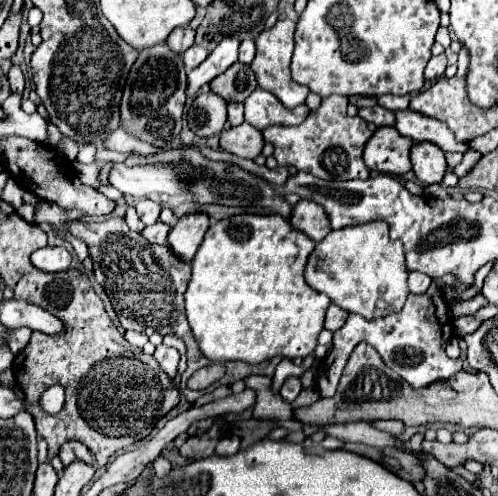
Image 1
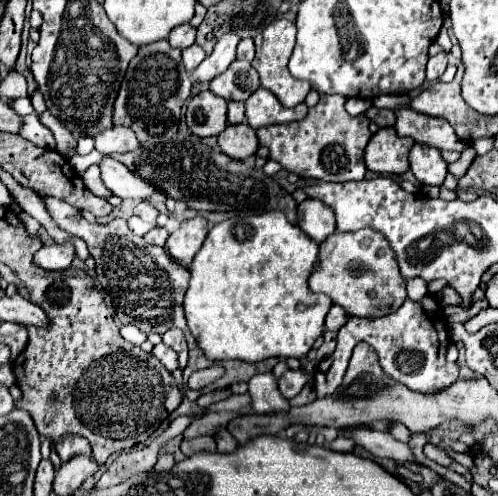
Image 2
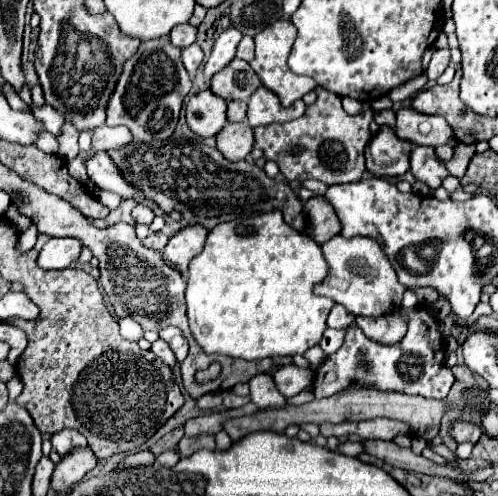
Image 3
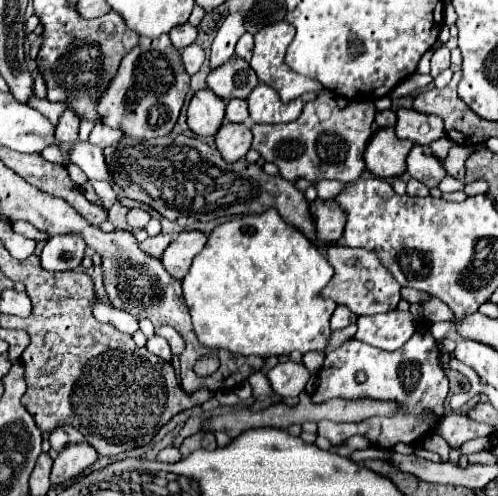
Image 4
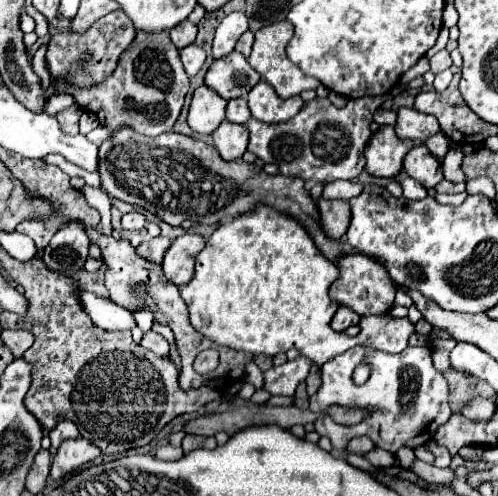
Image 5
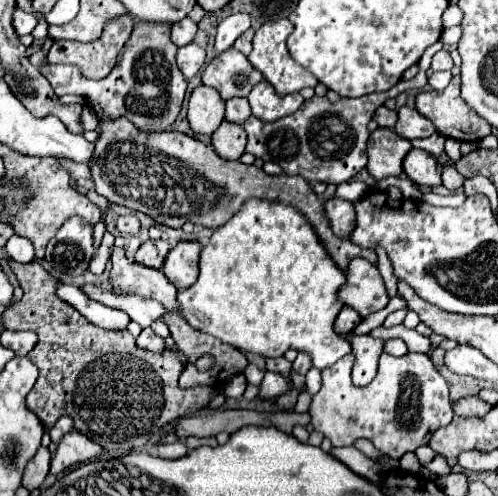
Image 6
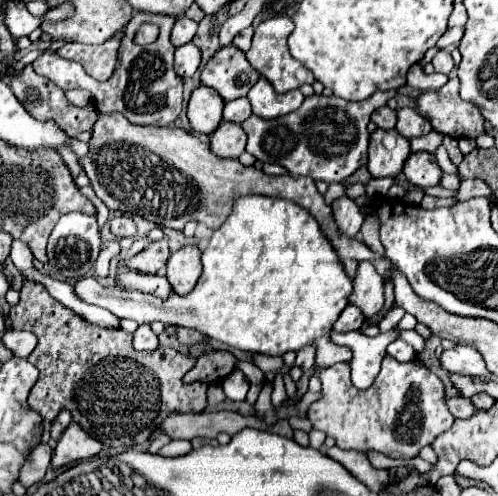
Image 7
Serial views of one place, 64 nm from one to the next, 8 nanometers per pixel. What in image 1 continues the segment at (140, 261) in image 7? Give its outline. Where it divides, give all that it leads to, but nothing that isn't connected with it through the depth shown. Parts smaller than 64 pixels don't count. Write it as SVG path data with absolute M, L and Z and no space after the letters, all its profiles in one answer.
M156 222L152 226L146 226L142 230L142 236L150 242L150 244L166 244L166 236L170 232L170 226L168 224L162 224L162 222Z

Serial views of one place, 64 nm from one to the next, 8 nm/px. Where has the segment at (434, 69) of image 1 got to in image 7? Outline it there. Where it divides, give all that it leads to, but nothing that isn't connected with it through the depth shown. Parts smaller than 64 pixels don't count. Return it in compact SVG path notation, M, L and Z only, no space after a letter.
M438 50L432 64L434 64L436 72L442 72L442 74L450 74L450 70L454 68L454 60L452 60L450 52L446 52L446 50Z

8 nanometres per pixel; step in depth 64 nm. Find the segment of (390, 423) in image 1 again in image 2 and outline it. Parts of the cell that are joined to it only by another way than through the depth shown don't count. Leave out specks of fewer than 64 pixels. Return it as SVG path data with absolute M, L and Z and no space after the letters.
M392 422L389 433L398 441L408 443L411 438L411 432L399 422Z

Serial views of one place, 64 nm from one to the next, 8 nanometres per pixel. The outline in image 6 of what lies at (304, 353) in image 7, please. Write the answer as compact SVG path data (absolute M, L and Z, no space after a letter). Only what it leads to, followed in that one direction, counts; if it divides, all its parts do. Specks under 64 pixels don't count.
M298 352L298 358L294 360L292 370L300 372L300 374L306 374L310 368L312 368L312 358L308 354L304 354L304 352Z

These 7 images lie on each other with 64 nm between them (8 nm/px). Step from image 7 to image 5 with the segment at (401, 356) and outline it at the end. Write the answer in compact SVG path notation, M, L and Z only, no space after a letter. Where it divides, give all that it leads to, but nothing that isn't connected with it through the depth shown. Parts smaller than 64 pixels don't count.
M256 204L252 212L240 214L214 230L204 250L196 256L196 274L192 282L186 284L180 290L180 294L188 306L192 326L202 336L234 350L276 356L294 346L298 352L308 356L318 366L332 360L332 356L338 356L340 352L346 352L348 348L357 345L366 345L390 354L400 354L408 344L406 338L410 338L410 334L414 332L414 326L408 322L408 318L394 320L390 318L389 313L362 316L363 326L360 327L356 338L338 334L330 328L330 320L338 310L338 302L332 302L328 290L338 278L338 266L320 254L314 240L308 236L306 228L298 220L274 210L272 206Z

